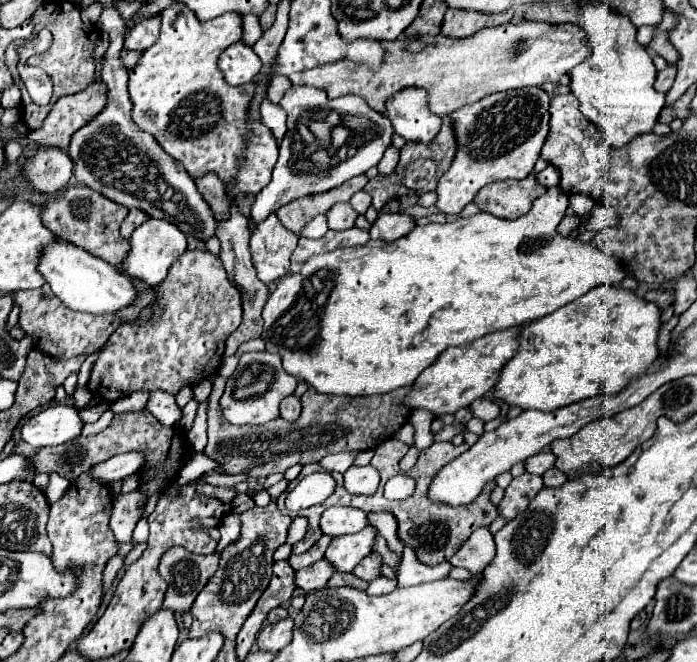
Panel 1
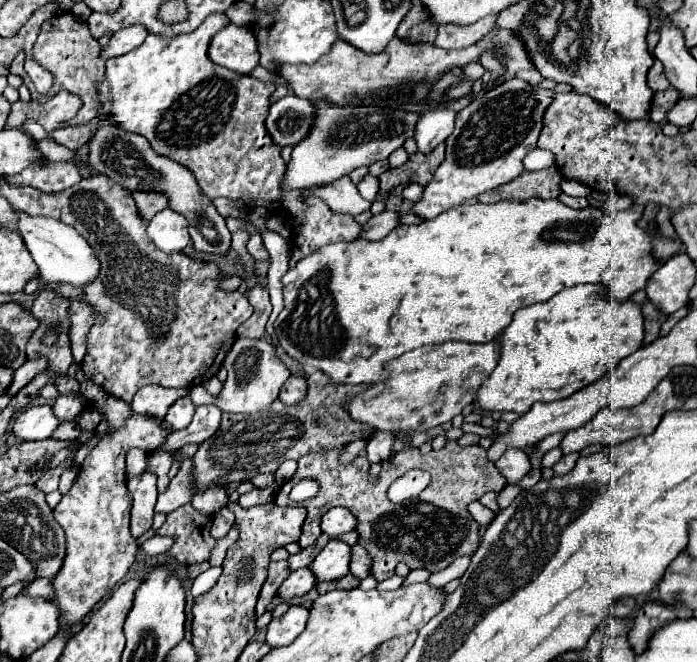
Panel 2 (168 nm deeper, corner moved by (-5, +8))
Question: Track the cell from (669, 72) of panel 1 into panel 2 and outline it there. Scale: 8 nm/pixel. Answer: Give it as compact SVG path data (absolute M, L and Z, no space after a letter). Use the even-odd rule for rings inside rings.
M655 60L655 64L651 66L651 70L649 70L649 74L647 74L647 86L649 86L653 92L659 92L659 90L667 90L667 88L669 88L669 82L665 80L665 72L663 72L659 60Z

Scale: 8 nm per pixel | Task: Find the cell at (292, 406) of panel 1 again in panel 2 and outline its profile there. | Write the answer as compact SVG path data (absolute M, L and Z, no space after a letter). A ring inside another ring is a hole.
M289 376L287 382L283 384L279 398L283 404L297 404L299 400L303 400L307 394L307 380L301 376Z

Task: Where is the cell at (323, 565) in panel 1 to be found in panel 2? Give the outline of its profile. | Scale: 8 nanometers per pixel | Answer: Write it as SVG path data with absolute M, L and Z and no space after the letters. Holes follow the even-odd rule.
M301 568L297 572L291 572L289 578L279 586L277 598L291 600L293 596L303 596L313 588L313 576L309 576L309 568Z

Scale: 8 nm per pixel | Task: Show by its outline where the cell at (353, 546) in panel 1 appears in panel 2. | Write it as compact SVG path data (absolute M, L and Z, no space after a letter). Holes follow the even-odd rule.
M331 538L329 544L309 564L309 570L315 576L315 584L327 582L327 580L339 580L339 578L347 576L349 558L351 558L351 546Z

